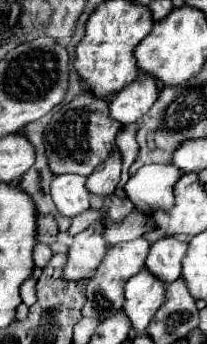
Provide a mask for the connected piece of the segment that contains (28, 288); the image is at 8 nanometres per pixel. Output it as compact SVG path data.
M29 277L29 281L25 281L21 285L21 299L23 299L23 303L27 307L31 307L37 301L37 297L35 297L35 283L37 283L37 279L35 277Z

